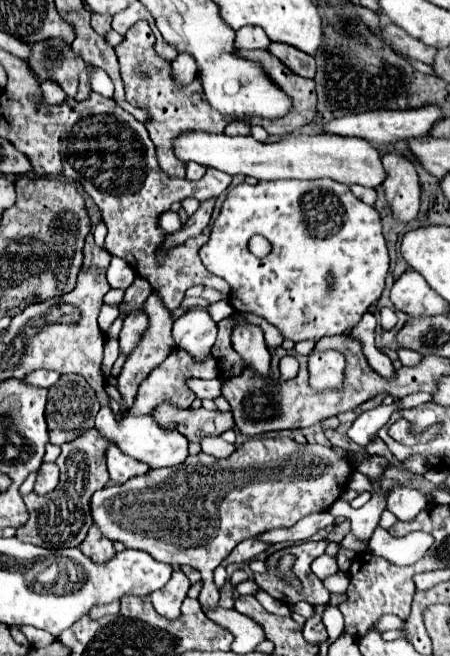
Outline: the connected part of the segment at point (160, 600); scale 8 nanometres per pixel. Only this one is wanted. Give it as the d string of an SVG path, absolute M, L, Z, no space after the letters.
M176 569L172 573L172 579L166 583L166 587L154 591L150 597L160 615L168 619L176 619L176 615L180 615L180 605L186 599L188 589L190 589L190 579L180 569Z

